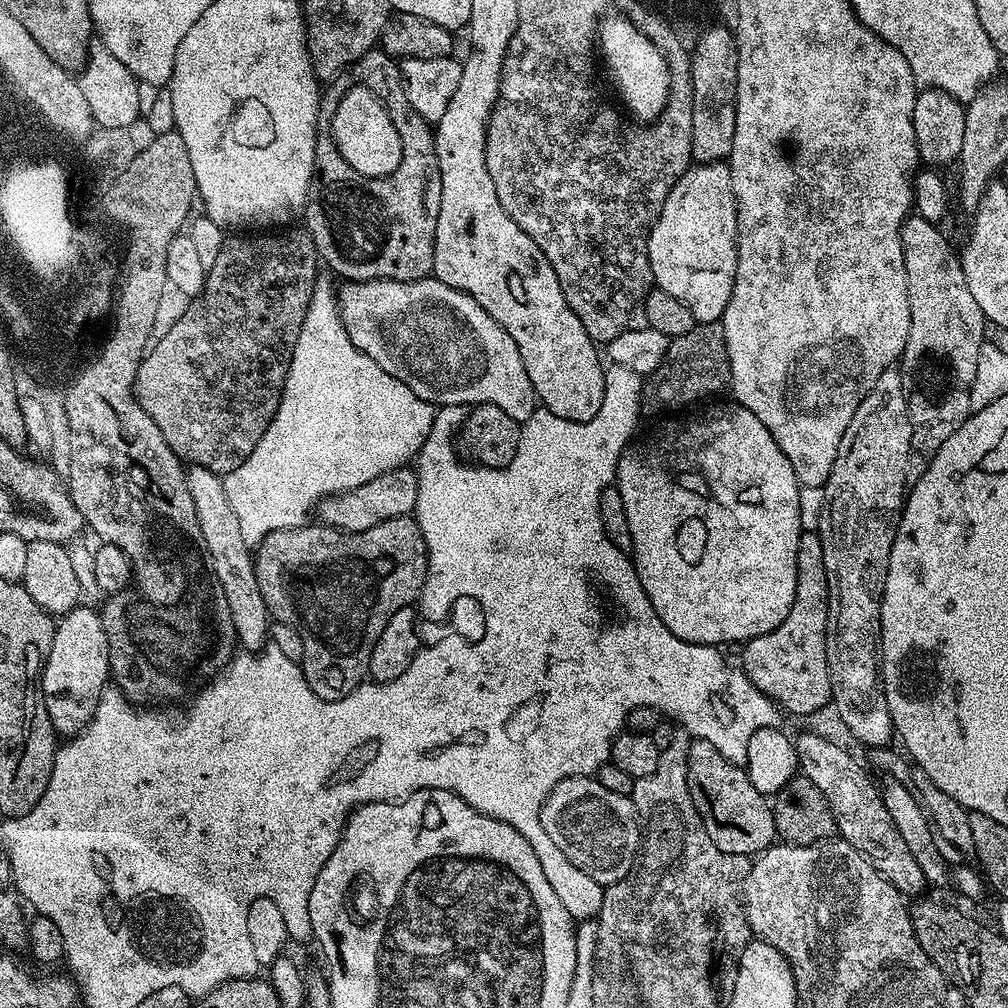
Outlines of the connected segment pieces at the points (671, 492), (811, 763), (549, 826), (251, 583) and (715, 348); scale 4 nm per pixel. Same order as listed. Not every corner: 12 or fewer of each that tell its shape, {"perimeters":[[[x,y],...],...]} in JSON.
{"perimeters":[[[735,402],[616,467],[654,614],[786,622],[802,485]],[[795,737],[836,831],[905,898],[926,888],[881,789],[843,748]],[[571,776],[542,826],[594,882],[618,883],[640,851],[631,796]],[[189,467],[208,564],[239,647],[259,653],[270,617],[253,549],[223,479]],[[723,323],[671,337],[644,396],[676,412],[729,387]]]}

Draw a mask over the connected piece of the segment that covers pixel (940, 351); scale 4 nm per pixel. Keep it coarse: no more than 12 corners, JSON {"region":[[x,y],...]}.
{"region":[[935,223],[900,231],[918,482],[973,411],[982,306]]}

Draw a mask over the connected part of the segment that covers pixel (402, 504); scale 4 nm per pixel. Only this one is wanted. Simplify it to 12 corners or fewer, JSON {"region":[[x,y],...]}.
{"region":[[411,467],[319,505],[318,520],[361,532],[412,516],[418,478]]}

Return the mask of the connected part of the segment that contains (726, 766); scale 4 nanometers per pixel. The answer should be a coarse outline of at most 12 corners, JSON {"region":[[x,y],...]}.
{"region":[[710,742],[686,782],[706,834],[755,858],[777,843],[769,797]]}

